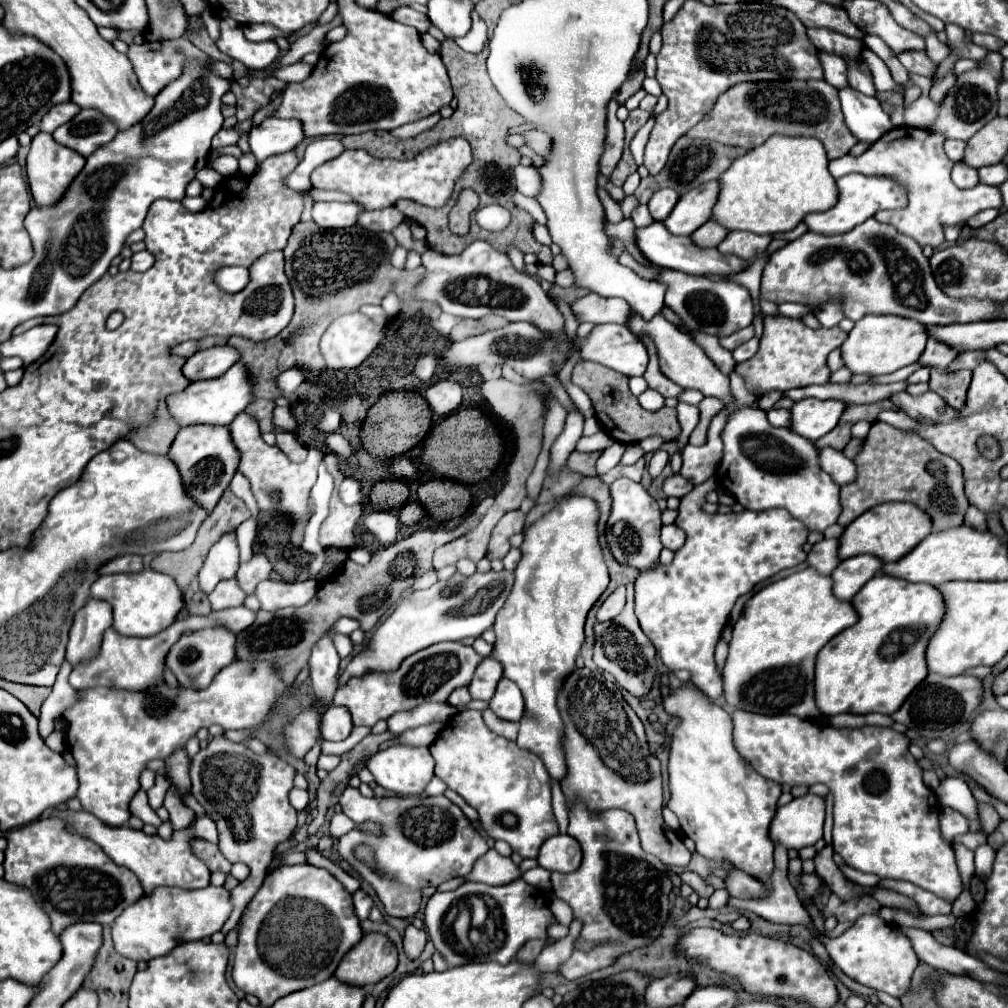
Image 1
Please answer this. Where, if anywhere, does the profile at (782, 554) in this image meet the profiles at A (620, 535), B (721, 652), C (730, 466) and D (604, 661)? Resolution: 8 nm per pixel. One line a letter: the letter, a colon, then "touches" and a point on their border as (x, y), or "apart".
A: touches (649, 568)
B: touches (714, 656)
C: touches (781, 508)
D: touches (645, 633)

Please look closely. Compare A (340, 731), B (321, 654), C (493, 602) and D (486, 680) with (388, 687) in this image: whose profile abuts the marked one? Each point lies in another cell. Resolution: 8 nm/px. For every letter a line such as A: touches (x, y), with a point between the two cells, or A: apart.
A: touches (348, 710)
B: touches (334, 695)
C: touches (400, 663)
D: touches (474, 671)

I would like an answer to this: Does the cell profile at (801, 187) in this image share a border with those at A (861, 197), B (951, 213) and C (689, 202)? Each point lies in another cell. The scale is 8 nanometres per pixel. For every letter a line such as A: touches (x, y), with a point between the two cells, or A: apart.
A: touches (826, 209)
B: touches (829, 171)
C: touches (717, 199)

